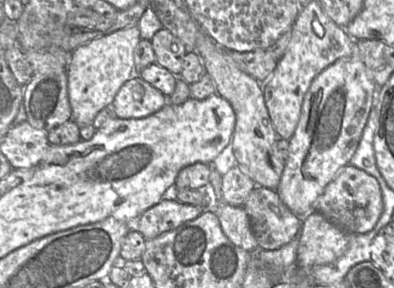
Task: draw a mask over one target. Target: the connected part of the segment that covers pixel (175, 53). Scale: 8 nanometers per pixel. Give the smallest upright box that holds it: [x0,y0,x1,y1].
[151,28,185,76]

